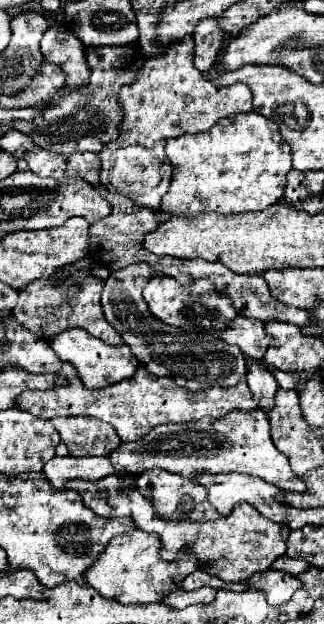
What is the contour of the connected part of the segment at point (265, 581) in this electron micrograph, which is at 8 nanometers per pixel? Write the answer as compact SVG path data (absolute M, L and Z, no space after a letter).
M261 571L255 573L253 577L249 577L251 581L251 589L259 589L267 593L267 601L269 605L283 605L291 599L291 595L301 587L301 583L289 575L289 573L281 573L281 571Z

